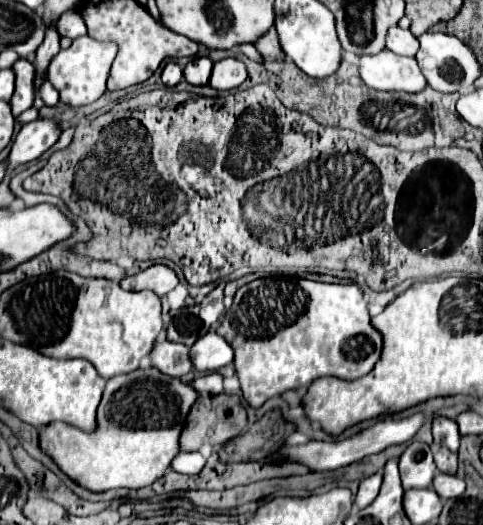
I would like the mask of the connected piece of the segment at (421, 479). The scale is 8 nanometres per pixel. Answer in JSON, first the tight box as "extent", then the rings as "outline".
{"extent":[399,441,437,489],"outline":[[[413,441],[399,457],[399,471],[403,489],[427,489],[437,475],[433,451],[427,443]]]}

